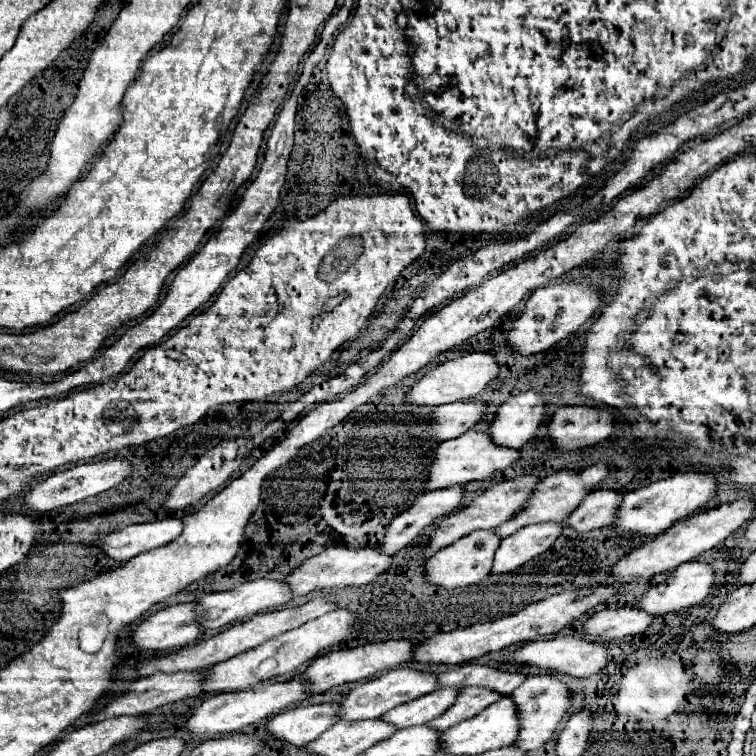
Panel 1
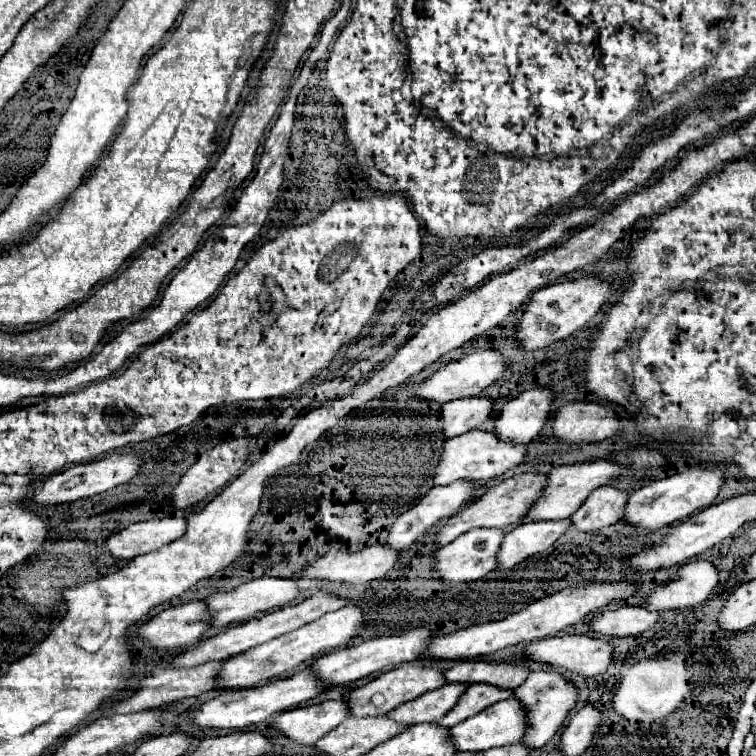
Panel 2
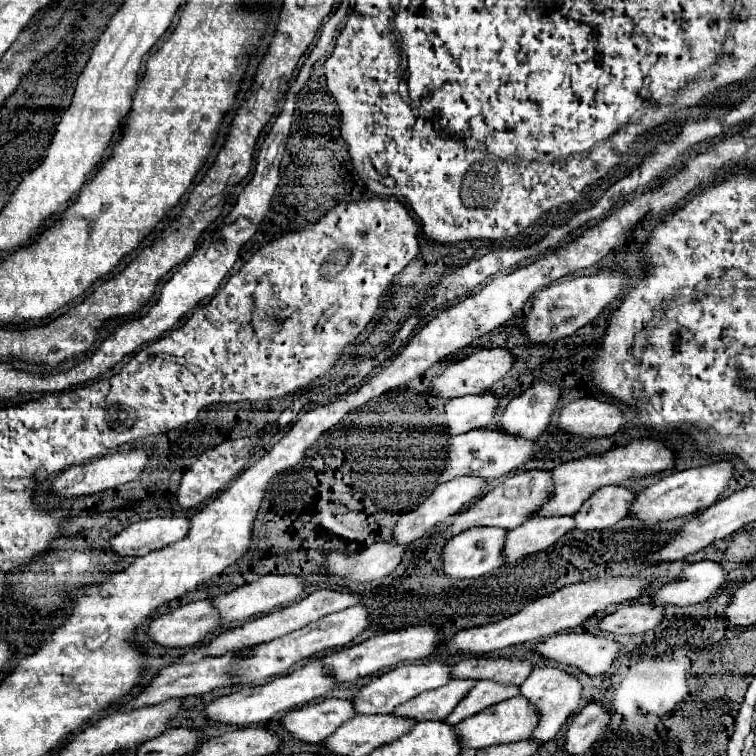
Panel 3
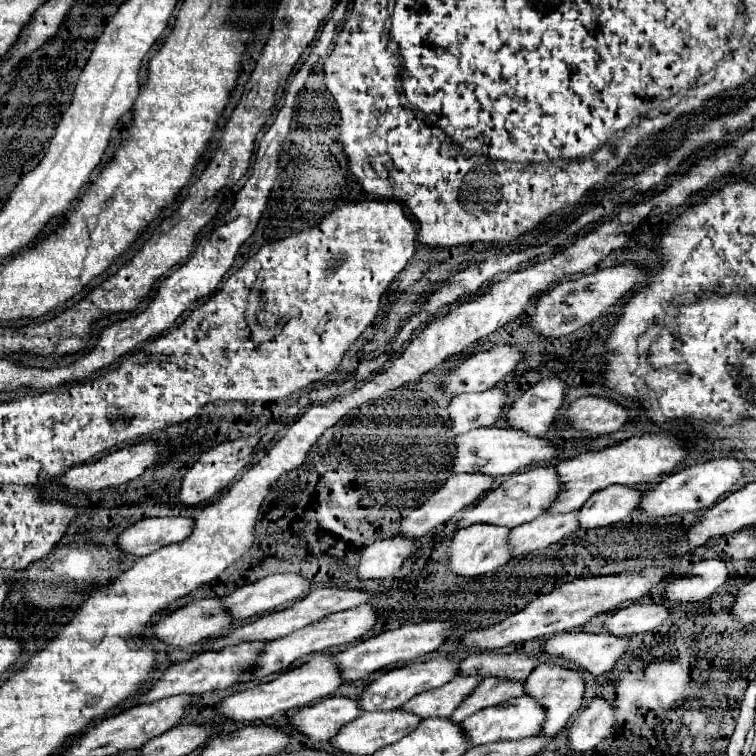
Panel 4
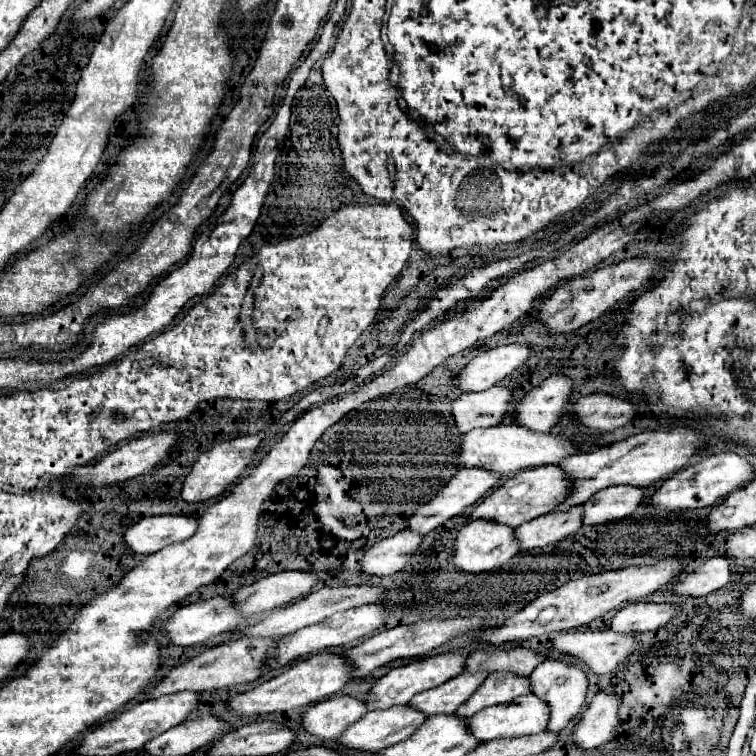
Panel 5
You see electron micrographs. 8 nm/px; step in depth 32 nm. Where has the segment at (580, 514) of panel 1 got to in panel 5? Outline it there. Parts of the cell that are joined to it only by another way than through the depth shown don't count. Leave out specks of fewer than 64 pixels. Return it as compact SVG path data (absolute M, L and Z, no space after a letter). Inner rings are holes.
M610 486L596 492L584 502L584 526L618 522L630 516L642 504L644 488L636 486Z

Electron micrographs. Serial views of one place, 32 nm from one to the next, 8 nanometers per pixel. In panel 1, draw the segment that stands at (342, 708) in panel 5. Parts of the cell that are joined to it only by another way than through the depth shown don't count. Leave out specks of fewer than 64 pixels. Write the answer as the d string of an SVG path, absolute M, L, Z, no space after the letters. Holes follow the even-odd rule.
M338 704L300 706L284 710L266 722L266 730L274 740L304 746L316 740L326 728L334 726L340 720L336 718L338 710L340 710Z

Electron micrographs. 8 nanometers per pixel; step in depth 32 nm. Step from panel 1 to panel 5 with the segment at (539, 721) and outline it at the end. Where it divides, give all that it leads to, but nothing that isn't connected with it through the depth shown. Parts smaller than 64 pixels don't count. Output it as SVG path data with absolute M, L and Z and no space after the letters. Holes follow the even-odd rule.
M544 660L528 678L530 678L532 694L550 706L550 720L546 732L560 732L574 716L580 714L588 690L588 678L584 676L580 666L566 664L560 660Z

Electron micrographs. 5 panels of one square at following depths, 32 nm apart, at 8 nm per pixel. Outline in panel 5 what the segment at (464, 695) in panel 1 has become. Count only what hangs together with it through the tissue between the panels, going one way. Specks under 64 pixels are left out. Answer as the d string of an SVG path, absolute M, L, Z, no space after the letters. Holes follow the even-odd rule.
M496 672L490 674L482 686L456 710L458 718L468 718L482 708L510 702L522 694L528 694L528 678L516 676L512 672Z

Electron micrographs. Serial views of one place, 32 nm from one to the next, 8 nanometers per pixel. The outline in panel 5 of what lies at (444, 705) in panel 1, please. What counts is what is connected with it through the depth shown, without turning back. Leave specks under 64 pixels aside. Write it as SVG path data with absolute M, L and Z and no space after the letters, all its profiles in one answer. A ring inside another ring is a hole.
M462 672L460 676L444 682L442 686L436 686L432 690L416 694L408 706L416 708L418 712L424 712L424 716L434 714L452 714L468 696L476 692L476 688L486 680L486 672Z

